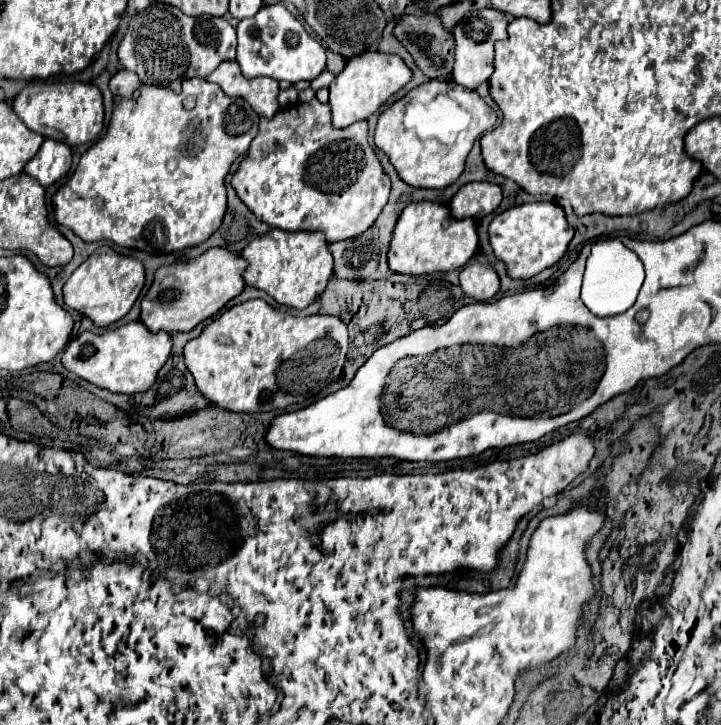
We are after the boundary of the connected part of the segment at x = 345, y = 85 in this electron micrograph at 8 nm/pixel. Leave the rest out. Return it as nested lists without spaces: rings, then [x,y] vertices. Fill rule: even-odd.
[[[365,52],[359,58],[347,60],[343,72],[329,86],[333,126],[345,128],[357,120],[367,120],[379,106],[383,106],[395,92],[399,92],[411,80],[411,76],[413,76],[411,68],[395,54]]]

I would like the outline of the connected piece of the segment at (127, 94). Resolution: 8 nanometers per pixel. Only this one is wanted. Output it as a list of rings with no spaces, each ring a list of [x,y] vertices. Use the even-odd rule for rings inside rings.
[[[119,70],[109,82],[109,88],[115,98],[131,98],[139,86],[141,86],[141,82],[139,82],[137,74],[131,74],[129,70]]]

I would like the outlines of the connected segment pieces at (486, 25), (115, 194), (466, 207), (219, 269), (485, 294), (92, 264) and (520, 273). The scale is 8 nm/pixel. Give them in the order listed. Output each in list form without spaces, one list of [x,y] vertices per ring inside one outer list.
[[[483,8],[483,10],[475,10],[475,12],[467,14],[453,28],[453,36],[457,42],[455,68],[453,68],[453,76],[451,76],[453,82],[457,82],[459,86],[475,90],[481,82],[489,80],[489,76],[495,70],[493,68],[493,46],[495,46],[495,40],[507,38],[507,26],[509,26],[509,18],[503,12],[493,10],[493,8]]]
[[[191,78],[183,82],[181,92],[175,92],[171,88],[155,88],[155,86],[141,86],[131,100],[119,100],[113,108],[111,124],[107,134],[95,142],[79,160],[77,170],[73,178],[63,184],[55,198],[53,198],[53,210],[55,210],[55,220],[67,228],[71,228],[81,240],[85,242],[95,242],[95,240],[111,240],[119,246],[125,248],[137,248],[149,254],[167,254],[167,252],[177,252],[183,248],[197,246],[205,242],[215,230],[221,226],[225,210],[227,210],[227,194],[225,194],[225,176],[231,170],[231,164],[239,158],[245,156],[253,138],[257,136],[257,126],[259,126],[259,116],[253,114],[253,108],[243,100],[243,98],[231,98],[227,96],[219,86],[203,80],[203,78]]]
[[[471,182],[463,186],[451,200],[449,208],[455,218],[481,220],[491,214],[503,200],[503,192],[491,182]]]
[[[209,248],[189,262],[161,266],[155,274],[153,286],[141,302],[141,322],[151,332],[191,332],[197,324],[217,314],[231,298],[243,292],[245,268],[245,258],[223,248]]]
[[[467,264],[461,270],[459,280],[463,292],[479,302],[491,300],[501,288],[501,280],[497,272],[485,264]]]
[[[101,246],[71,274],[71,278],[63,286],[63,300],[69,308],[77,310],[79,314],[91,318],[97,326],[105,328],[121,320],[131,310],[143,290],[143,284],[145,268],[139,260],[125,254],[117,254],[109,246]]]
[[[531,202],[497,214],[489,224],[489,238],[495,256],[505,262],[511,278],[533,278],[563,258],[573,238],[573,228],[561,206],[553,202]]]

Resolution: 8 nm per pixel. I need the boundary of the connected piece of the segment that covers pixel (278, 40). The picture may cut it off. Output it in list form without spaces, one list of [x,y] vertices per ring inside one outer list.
[[[281,4],[263,6],[253,18],[237,26],[237,62],[245,78],[269,76],[273,80],[315,80],[325,70],[325,48],[307,34],[301,22]]]

